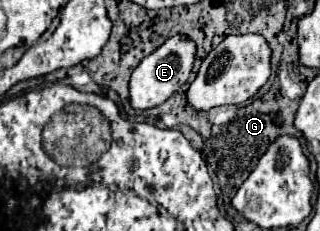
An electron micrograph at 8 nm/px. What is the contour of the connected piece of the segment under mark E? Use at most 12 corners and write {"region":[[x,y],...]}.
{"region":[[166,39],[130,77],[130,105],[152,109],[190,77],[196,43]]}

